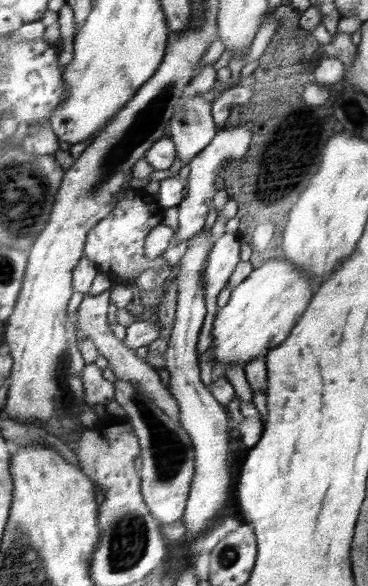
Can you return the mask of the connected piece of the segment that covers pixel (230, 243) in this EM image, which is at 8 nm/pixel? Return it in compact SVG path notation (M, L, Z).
M225 233L211 249L208 267L203 272L203 297L205 298L206 316L198 337L197 357L201 357L212 347L212 325L218 312L217 295L228 286L232 271L241 262L240 250L243 239L238 233Z

